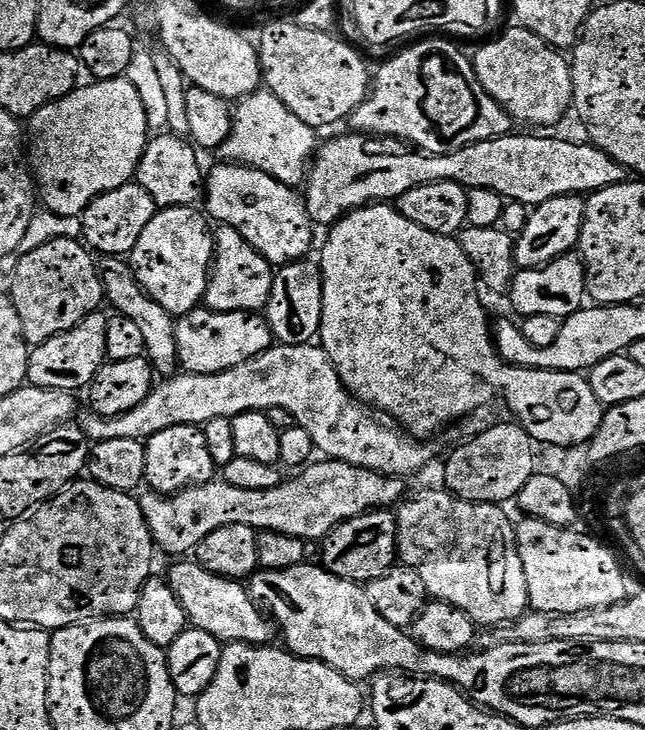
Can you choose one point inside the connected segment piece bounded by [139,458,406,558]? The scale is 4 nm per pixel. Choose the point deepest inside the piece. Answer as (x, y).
(321, 496)

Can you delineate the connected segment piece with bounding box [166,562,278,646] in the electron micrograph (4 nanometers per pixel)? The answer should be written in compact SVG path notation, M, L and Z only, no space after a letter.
M176 562L166 579L178 594L178 602L182 602L182 610L186 610L189 625L198 630L206 630L206 634L214 634L214 638L228 644L258 644L268 646L277 639L278 632L273 621L254 606L251 591L239 580L228 580L224 576L206 570L195 562Z

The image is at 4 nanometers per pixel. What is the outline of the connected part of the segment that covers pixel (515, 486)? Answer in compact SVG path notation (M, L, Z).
M519 423L496 424L485 430L481 436L464 444L448 460L444 468L443 487L461 500L470 500L474 504L503 505L503 500L515 501L522 486L536 475L536 452L534 441Z

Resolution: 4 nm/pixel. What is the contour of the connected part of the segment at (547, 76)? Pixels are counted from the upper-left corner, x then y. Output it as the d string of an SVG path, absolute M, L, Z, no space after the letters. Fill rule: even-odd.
M513 26L505 36L484 44L474 55L478 82L487 90L499 104L508 111L513 121L524 124L537 124L537 129L548 130L551 124L556 124L573 107L572 99L572 66L567 59L564 60L557 49L551 48L546 42L542 42L533 32L527 32L524 28Z

